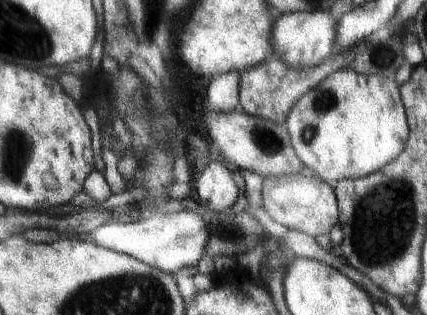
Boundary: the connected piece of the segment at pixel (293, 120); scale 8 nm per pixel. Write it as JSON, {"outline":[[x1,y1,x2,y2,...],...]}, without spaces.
{"outline":[[340,69,306,91,285,120,293,151,305,166,334,188,342,179,361,179,380,171,404,150,410,129,401,94,394,79,378,75,362,75,355,70]]}

